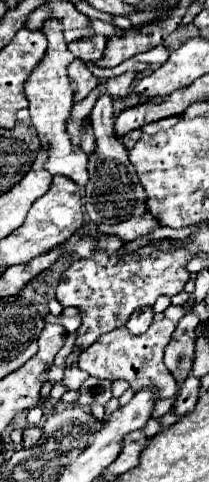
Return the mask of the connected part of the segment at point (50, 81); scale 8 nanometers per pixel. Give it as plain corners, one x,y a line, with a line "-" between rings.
46,20
42,32
48,38
48,50
46,50
44,60
40,62
40,66
36,66
36,70
32,72
32,76
28,78
24,88
26,88
26,98
30,100
32,124
38,132
42,148
48,152
48,162
44,168
50,174
68,176
78,186
86,186
88,184
88,168
86,168
88,156
80,148
72,146
72,142
68,138
68,130
66,130
66,120
72,110
72,96
74,96
66,70
68,70
70,62
74,60
74,56
66,48
66,42
62,36
62,24
58,20

